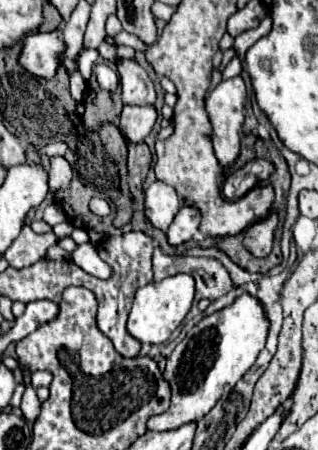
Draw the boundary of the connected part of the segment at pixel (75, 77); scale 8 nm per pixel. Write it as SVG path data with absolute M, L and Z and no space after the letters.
M75 68L75 70L71 72L71 96L73 96L77 102L81 102L85 90L87 90L87 82L83 80L79 68Z

